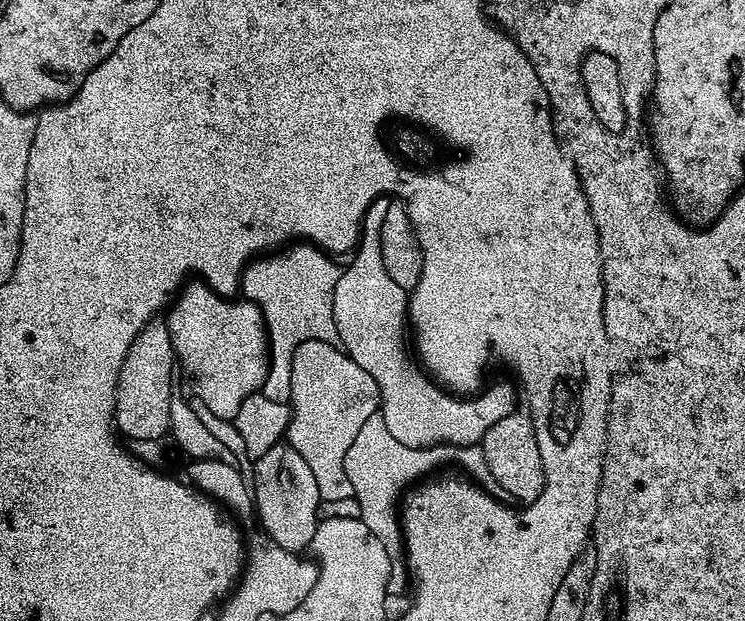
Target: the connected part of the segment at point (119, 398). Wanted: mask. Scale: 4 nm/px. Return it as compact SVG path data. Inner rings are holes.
M152 321L144 328L138 341L136 348L138 360L131 357L123 360L122 370L119 371L116 383L115 398L111 400L110 405L110 431L117 438L142 438L146 433L148 406L150 412L162 410L162 433L174 435L175 429L170 418L170 382L176 382L176 378L171 377L172 372L162 372L162 368L182 368L185 365L166 356L168 355L167 344L167 333L161 323Z

